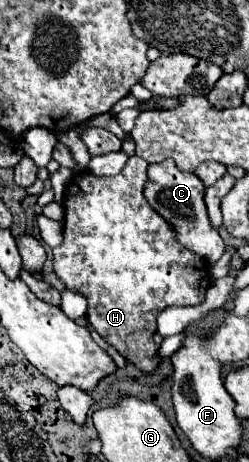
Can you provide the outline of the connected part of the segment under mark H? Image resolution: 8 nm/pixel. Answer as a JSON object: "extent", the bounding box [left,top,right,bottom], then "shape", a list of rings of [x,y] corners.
{"extent":[52,155,210,373],"shape":[[[132,155],[126,167],[114,177],[96,177],[90,171],[78,171],[70,177],[64,195],[64,239],[52,249],[54,271],[64,281],[68,289],[86,293],[88,297],[88,321],[98,331],[98,335],[112,345],[120,355],[130,359],[144,373],[152,373],[158,365],[158,343],[154,343],[156,333],[156,313],[170,305],[198,305],[204,301],[206,289],[210,287],[210,269],[202,257],[188,253],[176,243],[172,227],[158,217],[158,213],[148,205],[142,195],[146,183],[148,163]]]}

